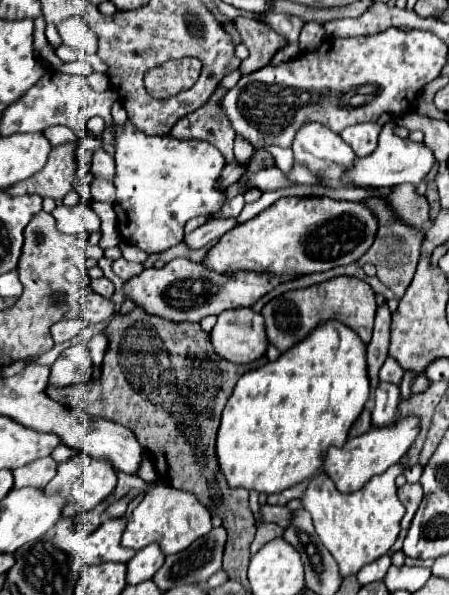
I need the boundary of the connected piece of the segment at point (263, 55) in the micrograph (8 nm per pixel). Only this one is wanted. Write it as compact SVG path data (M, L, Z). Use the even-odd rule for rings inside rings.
M238 16L234 20L234 26L240 34L242 44L246 44L250 56L246 60L242 60L240 64L240 74L250 74L258 68L264 68L270 64L272 56L286 44L286 40L276 34L274 30L270 30L266 24L258 22L258 20L250 20L244 16Z

